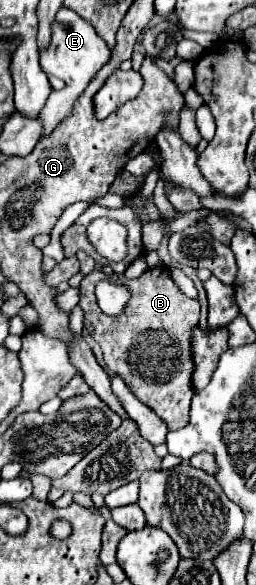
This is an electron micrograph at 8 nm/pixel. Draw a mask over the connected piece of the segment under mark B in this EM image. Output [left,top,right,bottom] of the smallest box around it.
[79,267,199,431]

